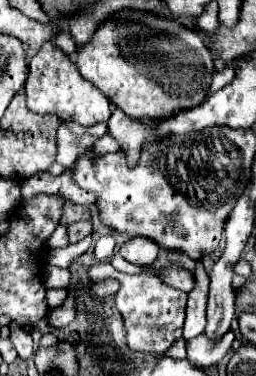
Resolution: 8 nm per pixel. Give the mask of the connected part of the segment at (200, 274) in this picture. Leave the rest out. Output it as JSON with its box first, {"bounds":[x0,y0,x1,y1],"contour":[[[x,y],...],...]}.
{"bounds":[183,262,209,340],"contour":[[[199,262],[195,268],[195,278],[197,284],[195,288],[189,292],[189,300],[187,300],[187,320],[183,326],[183,338],[191,340],[199,334],[203,334],[205,330],[205,308],[207,308],[207,294],[209,294],[209,276],[205,274],[203,264]]]}

